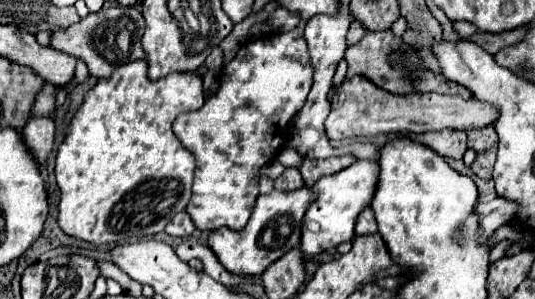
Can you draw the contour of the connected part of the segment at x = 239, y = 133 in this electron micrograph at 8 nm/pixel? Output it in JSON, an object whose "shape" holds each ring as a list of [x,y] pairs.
{"shape":[[[293,29],[289,33],[267,33],[259,39],[245,41],[233,61],[223,67],[221,83],[215,95],[211,95],[201,109],[181,113],[173,123],[173,133],[179,143],[195,155],[195,177],[191,187],[191,199],[185,207],[195,229],[213,231],[229,227],[241,231],[253,211],[255,199],[259,197],[259,169],[275,161],[279,149],[291,135],[293,117],[303,107],[313,81],[313,67],[303,35]]]}

